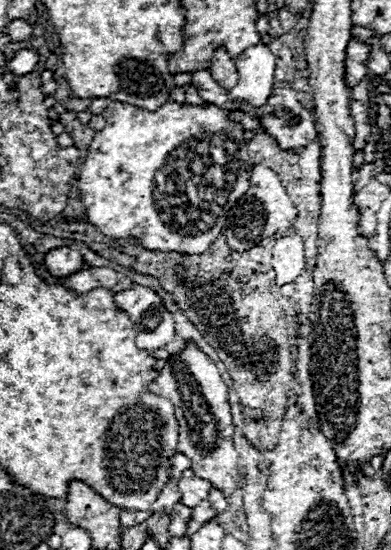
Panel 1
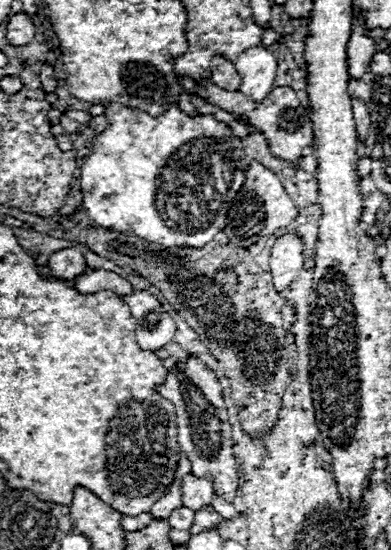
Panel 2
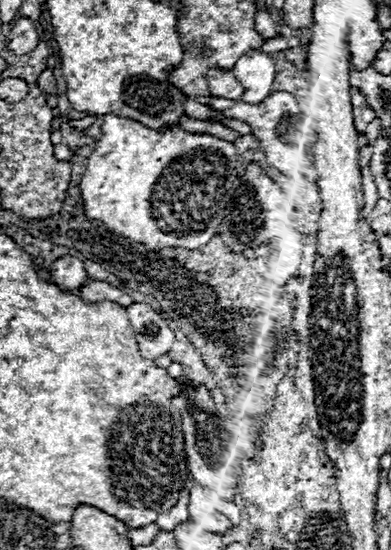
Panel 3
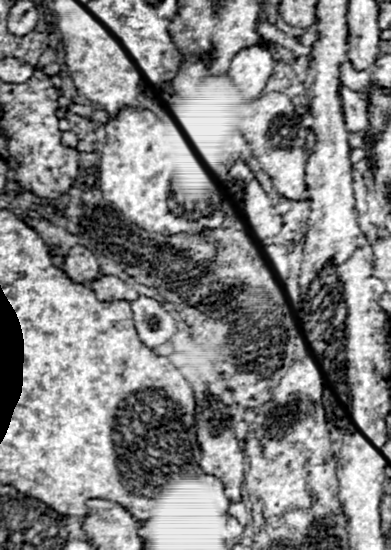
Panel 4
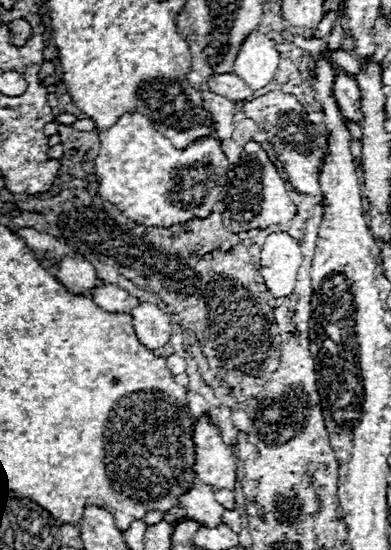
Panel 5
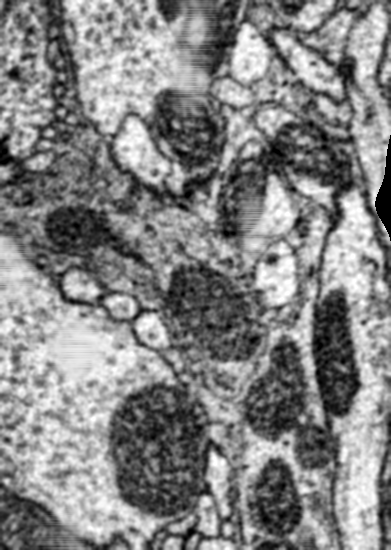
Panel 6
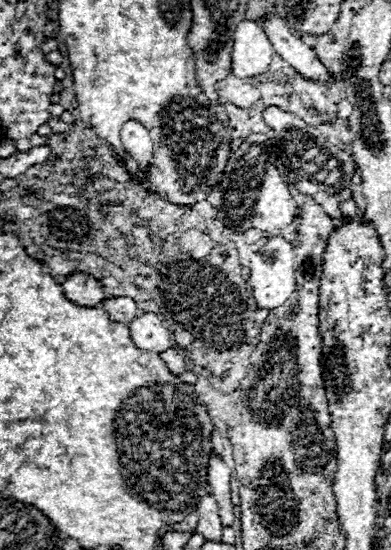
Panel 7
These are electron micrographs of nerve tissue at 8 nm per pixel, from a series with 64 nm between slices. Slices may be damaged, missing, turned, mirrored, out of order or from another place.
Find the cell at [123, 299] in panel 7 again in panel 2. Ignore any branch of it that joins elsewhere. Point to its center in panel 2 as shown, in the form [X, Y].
[88, 283]

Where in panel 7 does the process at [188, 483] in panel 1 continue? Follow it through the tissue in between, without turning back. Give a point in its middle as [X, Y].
[209, 525]

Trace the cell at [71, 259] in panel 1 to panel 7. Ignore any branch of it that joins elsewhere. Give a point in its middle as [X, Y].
[84, 290]

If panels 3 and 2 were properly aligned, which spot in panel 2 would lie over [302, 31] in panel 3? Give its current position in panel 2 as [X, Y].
[303, 24]

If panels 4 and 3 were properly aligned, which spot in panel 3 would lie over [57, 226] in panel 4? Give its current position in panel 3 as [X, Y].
[42, 240]

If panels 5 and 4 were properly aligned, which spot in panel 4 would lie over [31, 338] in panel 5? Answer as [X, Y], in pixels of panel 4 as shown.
[38, 333]

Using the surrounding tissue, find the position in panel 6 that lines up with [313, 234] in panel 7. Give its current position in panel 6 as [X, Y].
[316, 237]

